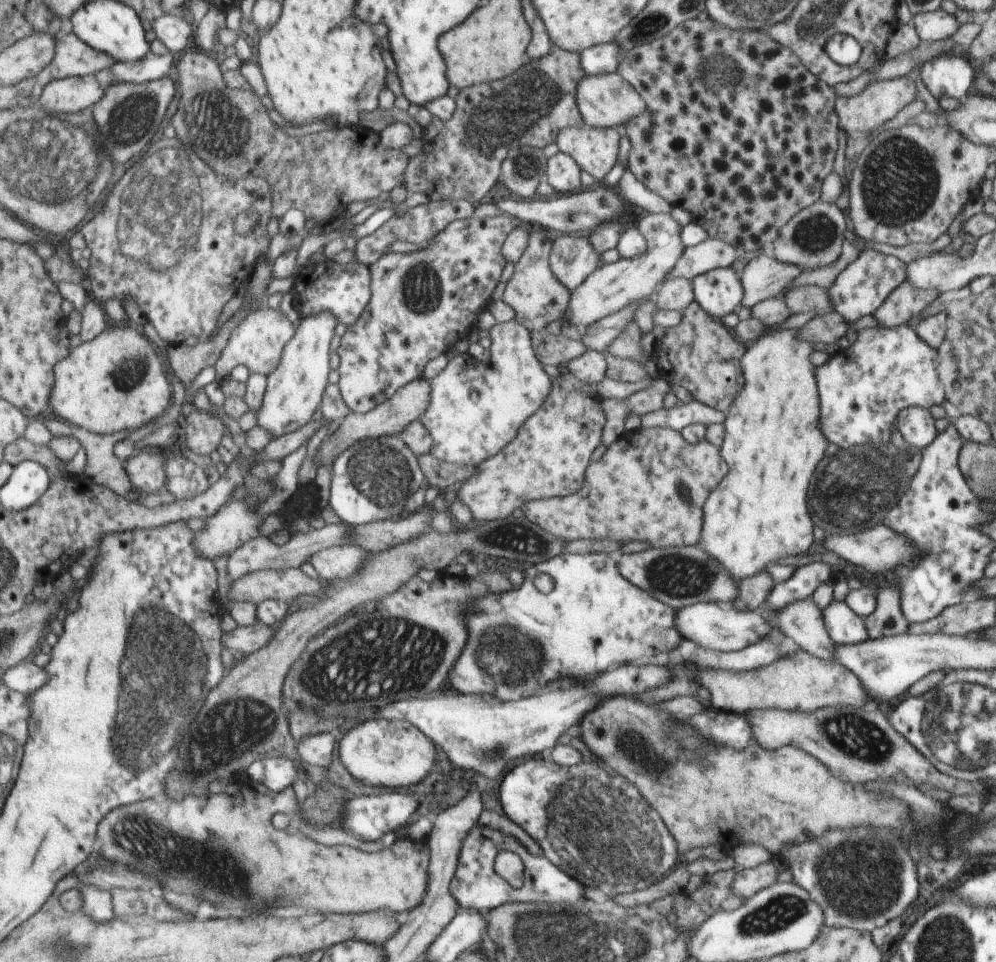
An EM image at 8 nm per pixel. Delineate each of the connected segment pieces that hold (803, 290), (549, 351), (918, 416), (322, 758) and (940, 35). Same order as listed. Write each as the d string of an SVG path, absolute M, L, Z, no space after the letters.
M794 285L782 295L792 315L816 312L816 316L822 316L834 311L827 289L816 285Z
M546 332L533 334L531 343L538 360L546 366L565 365L586 350L580 341L568 338L566 335L550 335Z
M910 407L902 409L897 418L897 429L906 438L906 442L923 449L936 438L936 422L925 407Z
M335 729L304 737L299 743L301 760L316 766L330 766L336 752Z
M944 9L918 13L912 18L912 24L924 42L950 39L956 30L962 28L956 17Z

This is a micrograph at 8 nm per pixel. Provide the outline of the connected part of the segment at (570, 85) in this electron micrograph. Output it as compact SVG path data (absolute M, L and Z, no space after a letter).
M552 43L551 51L546 56L527 62L526 66L522 67L522 70L517 70L517 72L513 75L503 79L498 79L497 81L463 88L457 95L457 110L453 116L448 120L442 120L441 118L434 117L427 129L425 129L424 133L421 135L422 141L424 142L423 149L421 153L410 157L408 168L406 168L406 174L404 174L404 188L406 188L410 195L415 192L422 192L422 194L429 197L432 196L432 192L437 191L441 198L464 199L472 204L478 203L486 196L496 182L500 180L502 166L504 164L503 160L510 152L512 152L512 150L521 146L531 146L543 149L546 145L552 142L557 142L557 138L560 136L562 129L574 125L582 126L584 124L584 116L582 116L580 107L578 107L578 102L576 101L578 92L576 90L576 84L578 84L578 80L580 80L582 76L584 76L584 71L582 68L582 62L580 61L580 54L564 50L557 44Z

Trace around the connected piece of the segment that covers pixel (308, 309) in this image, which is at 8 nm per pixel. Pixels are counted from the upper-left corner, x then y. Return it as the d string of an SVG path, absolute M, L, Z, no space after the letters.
M354 260L347 265L326 261L320 265L309 264L301 270L295 288L299 293L301 311L304 316L318 314L325 310L331 310L337 314L339 322L346 326L352 326L370 302L371 274L367 265Z

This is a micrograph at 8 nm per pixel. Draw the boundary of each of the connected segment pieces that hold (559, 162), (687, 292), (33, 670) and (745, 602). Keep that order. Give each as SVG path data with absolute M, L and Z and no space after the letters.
M562 151L547 160L544 176L558 194L574 193L583 187L581 168L572 156Z
M682 277L670 278L660 284L654 292L659 310L683 311L695 300L692 280Z
M33 660L30 662L21 662L5 674L5 684L12 690L34 694L36 690L40 690L46 682L50 680L48 672L44 668L40 668Z
M762 571L754 576L743 578L738 583L739 594L734 604L740 610L761 610L767 596L775 586L772 575Z

